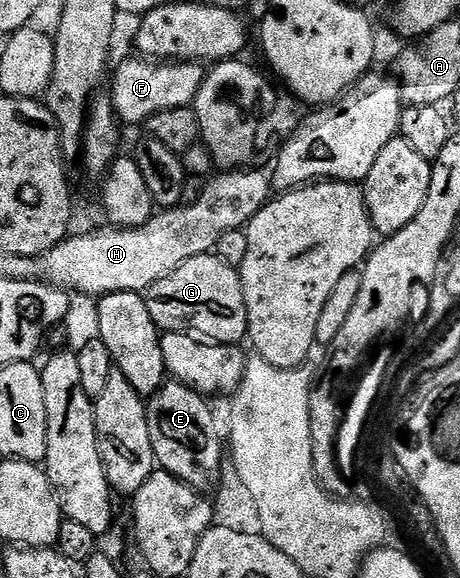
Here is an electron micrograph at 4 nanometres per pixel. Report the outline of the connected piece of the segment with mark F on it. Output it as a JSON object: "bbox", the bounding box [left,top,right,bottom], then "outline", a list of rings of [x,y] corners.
{"bbox":[110,58,206,125],"outline":[[[148,58],[124,60],[111,73],[110,95],[117,120],[128,124],[143,125],[154,114],[162,110],[187,108],[195,101],[198,90],[206,75],[206,68],[200,62],[153,62]]]}

